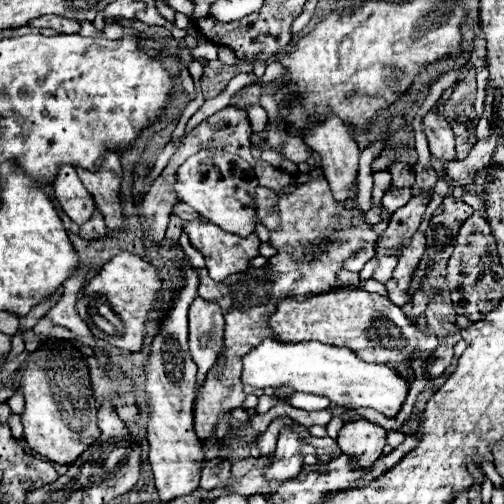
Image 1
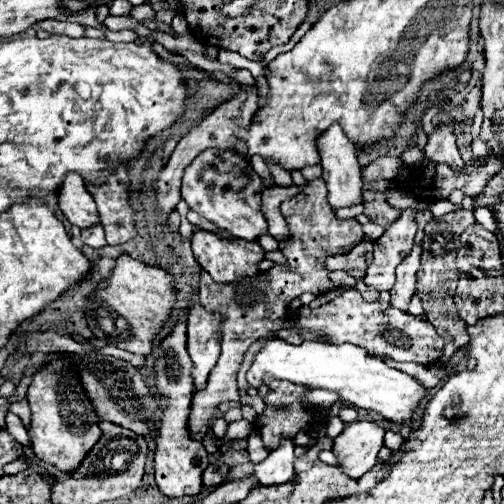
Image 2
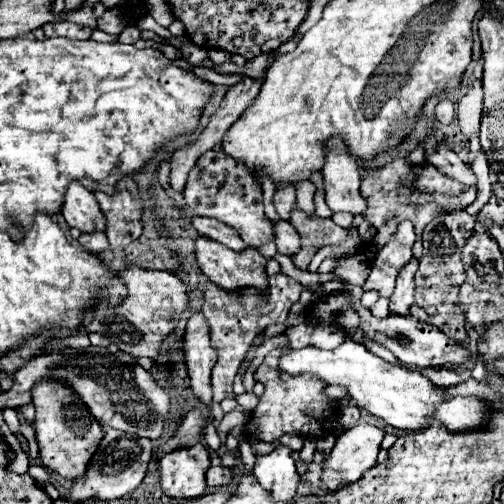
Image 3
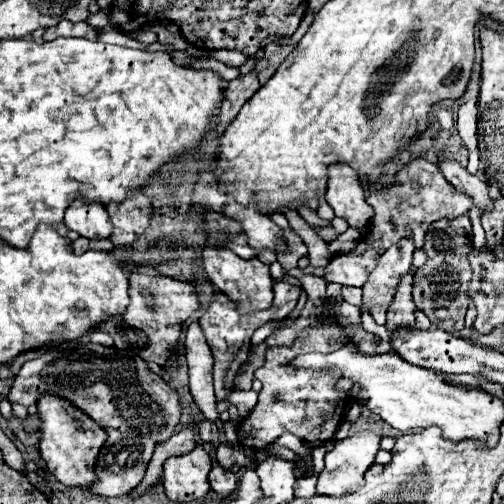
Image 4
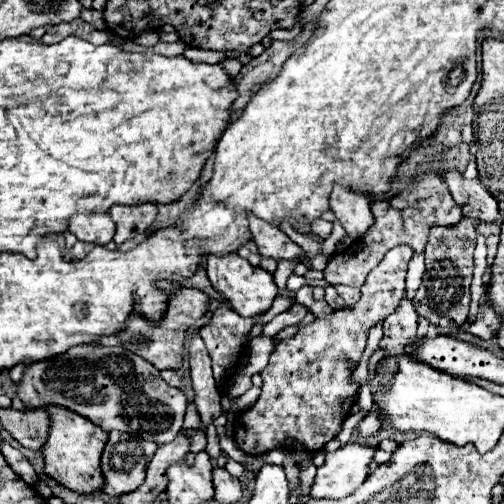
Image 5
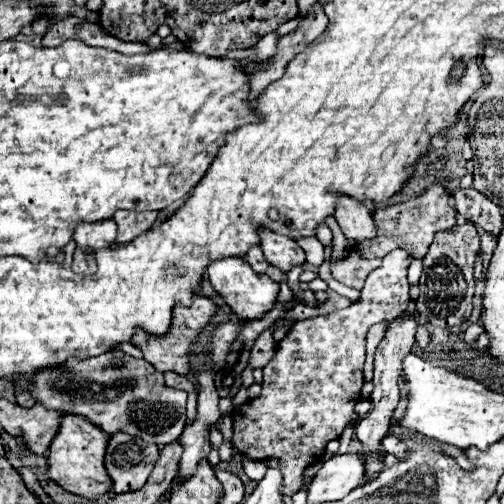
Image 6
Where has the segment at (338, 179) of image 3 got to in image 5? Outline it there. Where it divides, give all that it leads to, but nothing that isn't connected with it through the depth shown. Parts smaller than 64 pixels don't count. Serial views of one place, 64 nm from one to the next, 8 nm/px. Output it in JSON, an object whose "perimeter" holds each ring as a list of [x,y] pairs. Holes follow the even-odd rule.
{"perimeter":[[[334,184],[330,194],[330,208],[336,214],[338,222],[344,226],[346,234],[354,240],[360,240],[360,236],[364,236],[364,232],[374,222],[370,200],[342,184]]]}

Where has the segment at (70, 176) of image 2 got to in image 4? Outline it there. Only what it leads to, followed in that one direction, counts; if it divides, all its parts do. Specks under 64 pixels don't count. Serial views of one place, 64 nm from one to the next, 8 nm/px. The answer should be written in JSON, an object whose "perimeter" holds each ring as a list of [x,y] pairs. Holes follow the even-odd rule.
{"perimeter":[[[76,198],[64,214],[64,224],[86,238],[108,238],[112,234],[112,222],[108,212],[98,202],[84,202]]]}

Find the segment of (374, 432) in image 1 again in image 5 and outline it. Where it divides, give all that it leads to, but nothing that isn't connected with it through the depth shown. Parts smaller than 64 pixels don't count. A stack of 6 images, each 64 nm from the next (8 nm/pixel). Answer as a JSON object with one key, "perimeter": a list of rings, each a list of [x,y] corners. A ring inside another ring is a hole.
{"perimeter":[[[348,442],[336,452],[326,452],[326,462],[318,468],[312,498],[346,498],[370,472],[370,462],[378,448],[366,442]]]}

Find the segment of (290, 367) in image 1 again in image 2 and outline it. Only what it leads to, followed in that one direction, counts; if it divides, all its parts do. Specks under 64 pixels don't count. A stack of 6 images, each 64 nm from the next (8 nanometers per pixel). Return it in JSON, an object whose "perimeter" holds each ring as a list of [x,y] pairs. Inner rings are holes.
{"perimeter":[[[280,338],[266,340],[260,352],[254,354],[246,380],[250,386],[258,388],[260,384],[264,384],[266,376],[272,376],[276,380],[288,380],[306,388],[324,388],[336,392],[344,404],[352,404],[364,410],[376,410],[396,424],[408,422],[418,402],[426,396],[426,388],[418,380],[410,378],[400,370],[390,368],[380,358],[366,356],[362,348],[356,348],[352,344],[336,346],[326,342],[304,340],[302,344],[294,346]]]}

